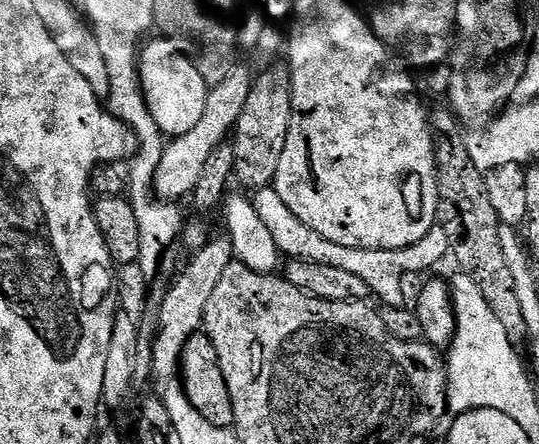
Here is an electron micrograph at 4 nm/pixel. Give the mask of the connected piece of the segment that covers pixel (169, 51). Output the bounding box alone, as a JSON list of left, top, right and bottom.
[138,38,210,137]

